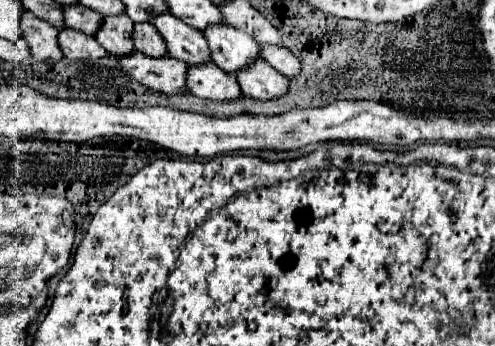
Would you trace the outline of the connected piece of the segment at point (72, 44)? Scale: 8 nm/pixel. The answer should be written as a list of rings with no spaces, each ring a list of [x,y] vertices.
[[[61,28],[57,40],[63,54],[71,60],[95,60],[105,54],[103,46],[93,36],[75,32],[73,28]]]

